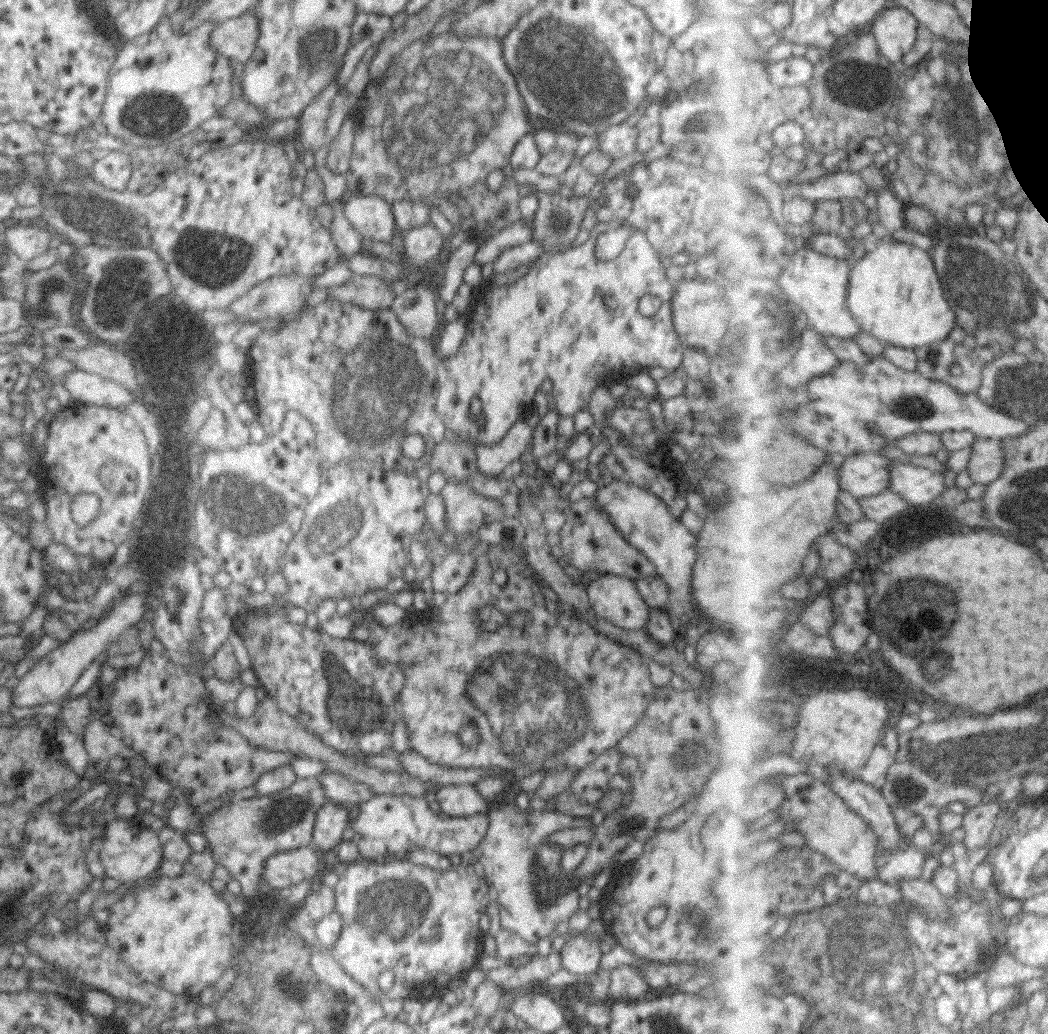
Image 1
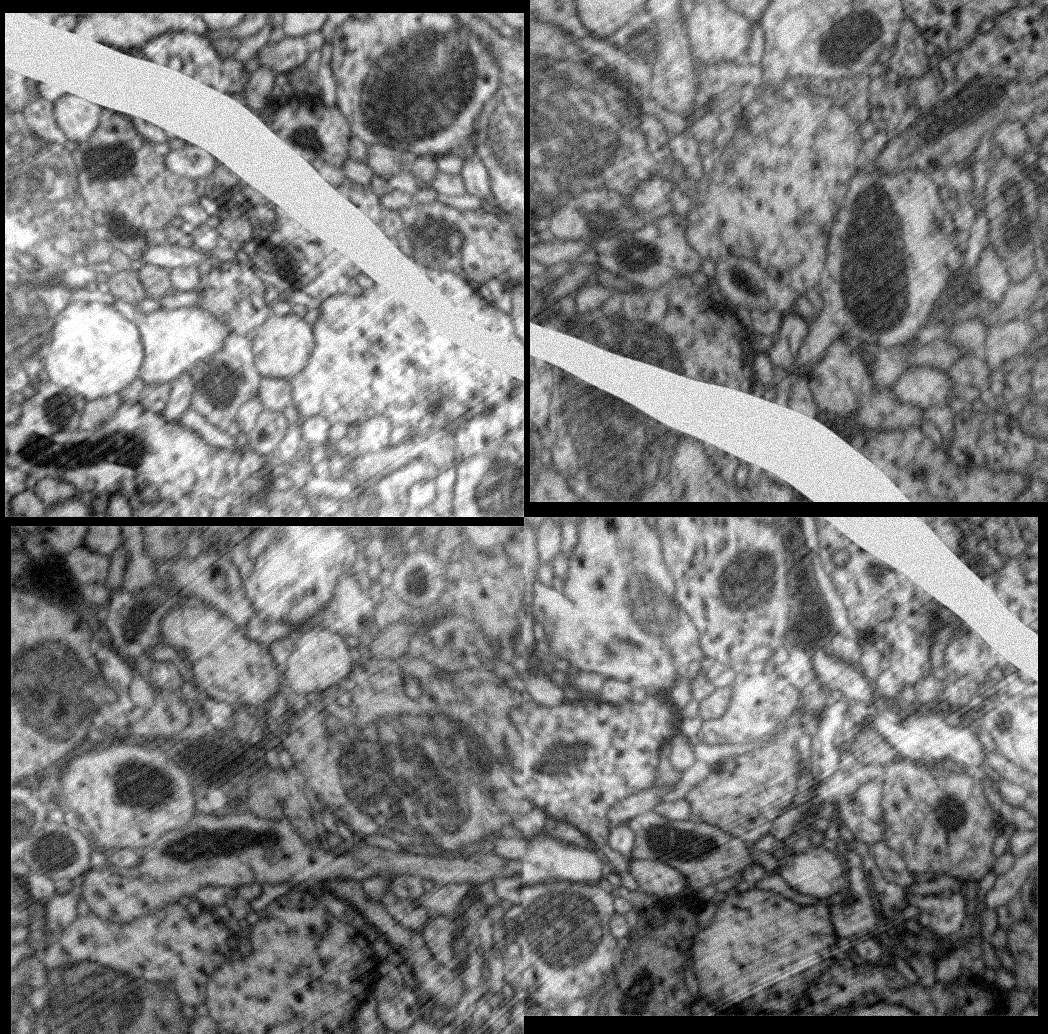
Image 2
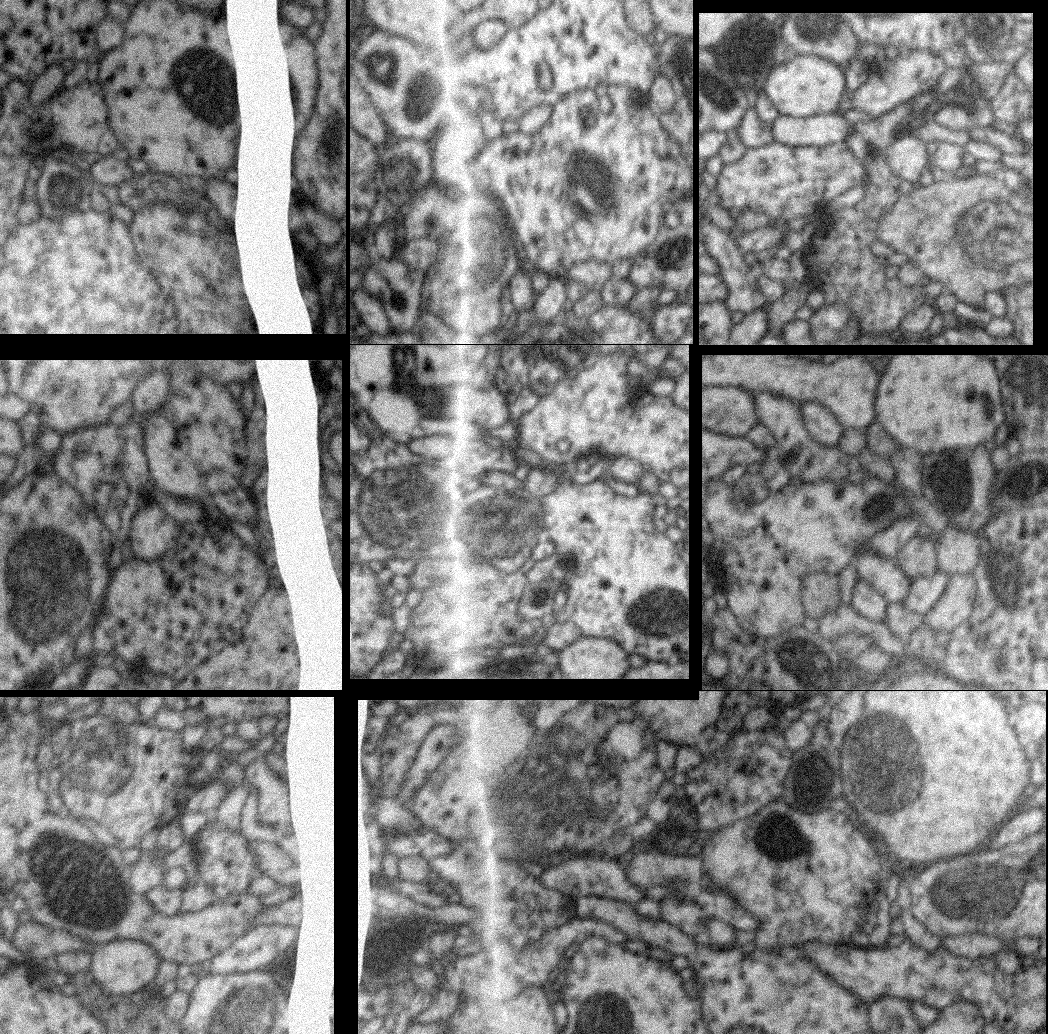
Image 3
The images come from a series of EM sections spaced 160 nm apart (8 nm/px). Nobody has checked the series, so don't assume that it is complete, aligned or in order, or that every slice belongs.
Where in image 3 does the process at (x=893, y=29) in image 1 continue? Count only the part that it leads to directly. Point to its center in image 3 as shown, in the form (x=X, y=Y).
(x=908, y=158)

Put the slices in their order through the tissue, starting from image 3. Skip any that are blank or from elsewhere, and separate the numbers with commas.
3, 2, 1

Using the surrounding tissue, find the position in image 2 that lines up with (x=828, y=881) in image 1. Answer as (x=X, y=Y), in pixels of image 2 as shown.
(x=131, y=947)

